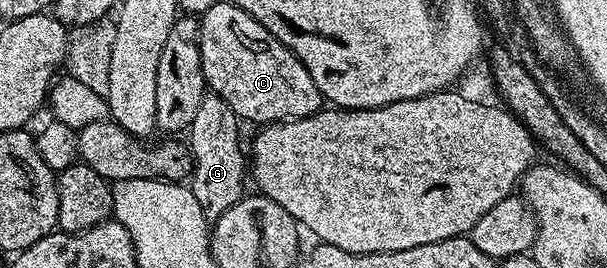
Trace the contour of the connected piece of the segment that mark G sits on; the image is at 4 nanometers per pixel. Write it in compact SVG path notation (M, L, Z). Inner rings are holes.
M208 92L186 131L186 142L192 151L190 185L209 223L218 221L222 212L234 208L246 194L246 154L240 151L240 126L241 119L236 117L230 104L226 104L222 96Z

